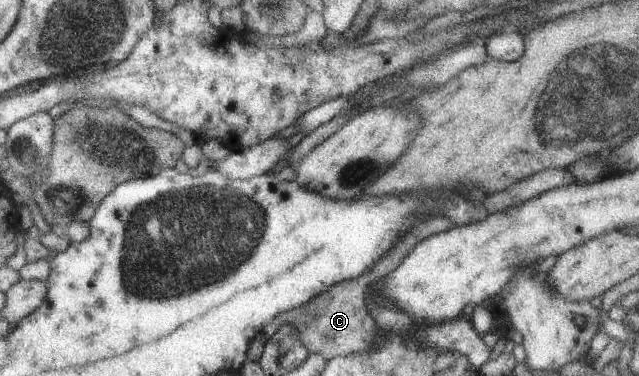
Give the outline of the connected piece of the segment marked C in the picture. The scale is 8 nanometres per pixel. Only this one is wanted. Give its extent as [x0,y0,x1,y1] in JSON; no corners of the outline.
[262,218,447,360]

